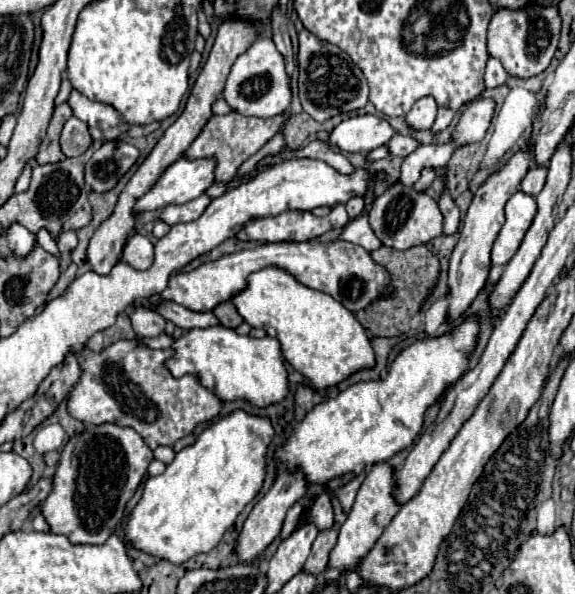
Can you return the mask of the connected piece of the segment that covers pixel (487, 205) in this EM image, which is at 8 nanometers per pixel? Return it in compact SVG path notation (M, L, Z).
M527 145L527 149L517 151L505 165L501 171L489 175L489 179L479 187L479 191L473 197L473 203L465 215L463 221L463 229L459 233L459 241L457 247L451 253L449 259L449 279L447 279L447 293L449 293L449 311L447 311L447 321L453 323L455 319L459 319L469 305L473 303L473 299L479 295L479 291L487 285L487 277L489 277L489 269L491 269L491 247L493 241L497 239L499 229L505 223L505 203L509 201L509 197L513 193L519 191L521 179L525 177L525 173L529 171L529 165L533 161L533 153L531 153L531 145Z

